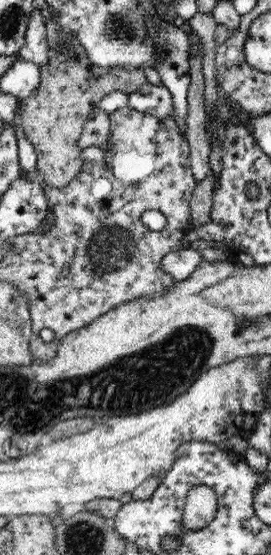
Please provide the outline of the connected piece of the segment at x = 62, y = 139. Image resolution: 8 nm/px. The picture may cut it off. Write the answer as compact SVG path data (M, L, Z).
M46 16L46 44L48 65L40 67L40 85L34 95L19 99L18 117L24 134L37 153L36 167L48 186L66 187L82 169L82 156L78 141L94 110L104 95L112 91L130 94L147 83L143 70L125 66L98 67L89 59L78 38L57 24L55 17Z

